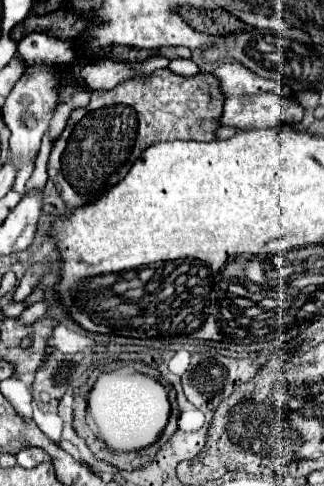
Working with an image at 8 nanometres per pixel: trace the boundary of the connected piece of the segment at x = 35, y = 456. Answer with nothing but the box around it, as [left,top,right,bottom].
[17,449,47,469]

